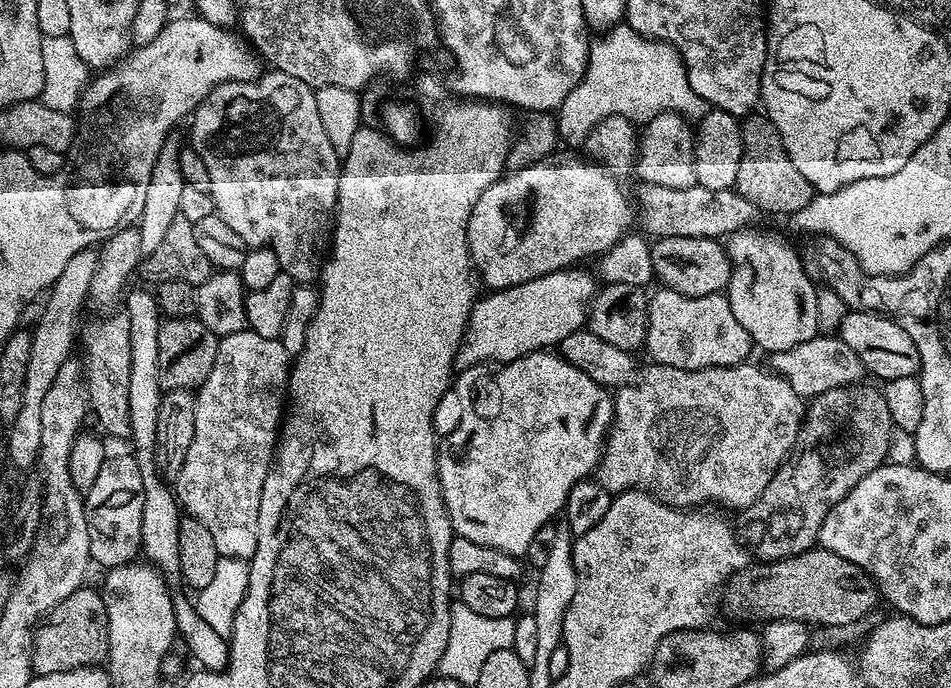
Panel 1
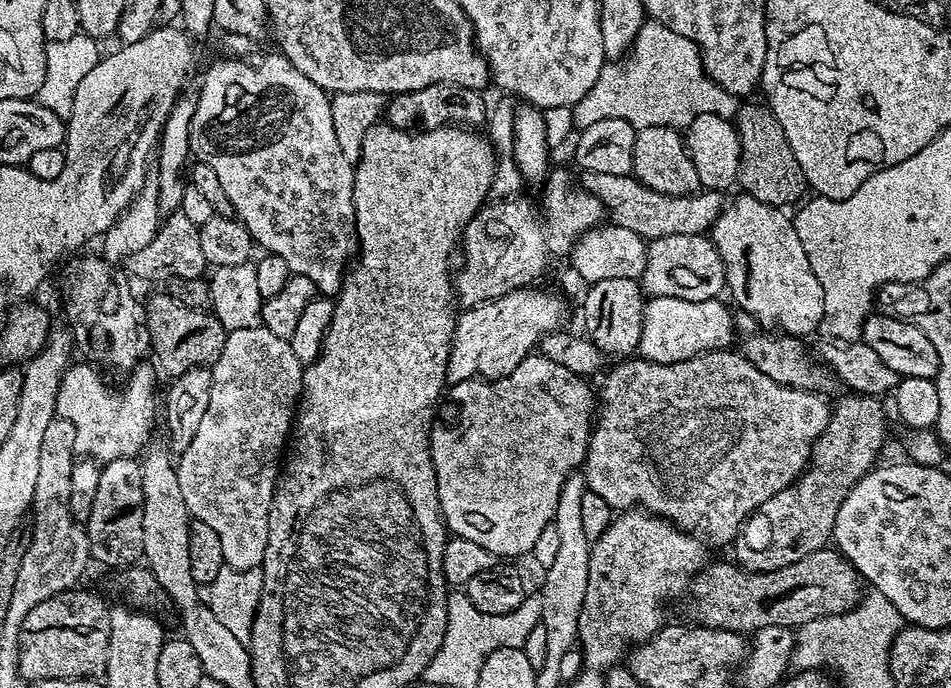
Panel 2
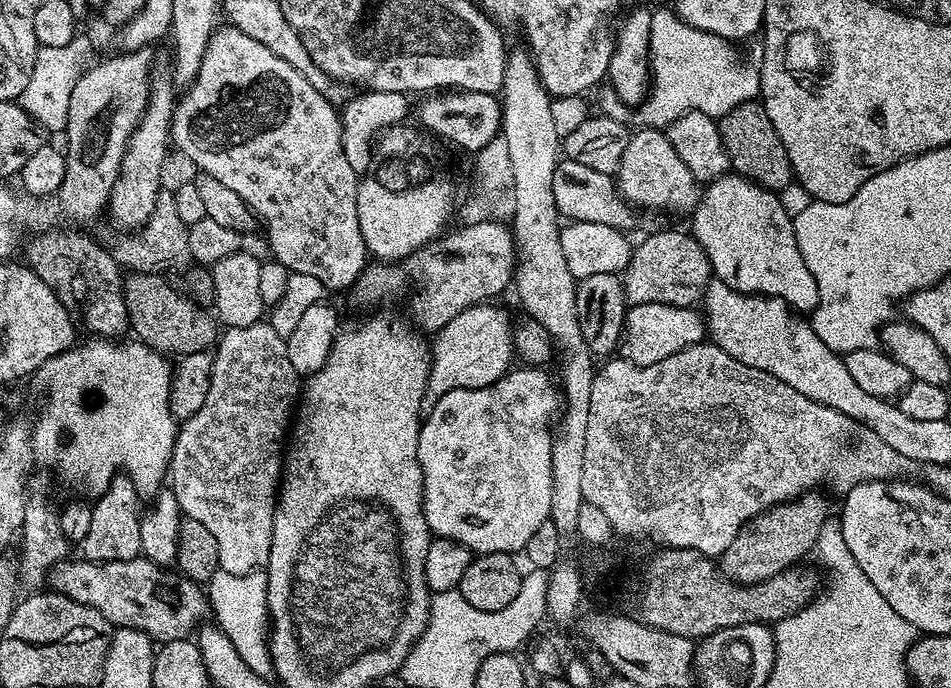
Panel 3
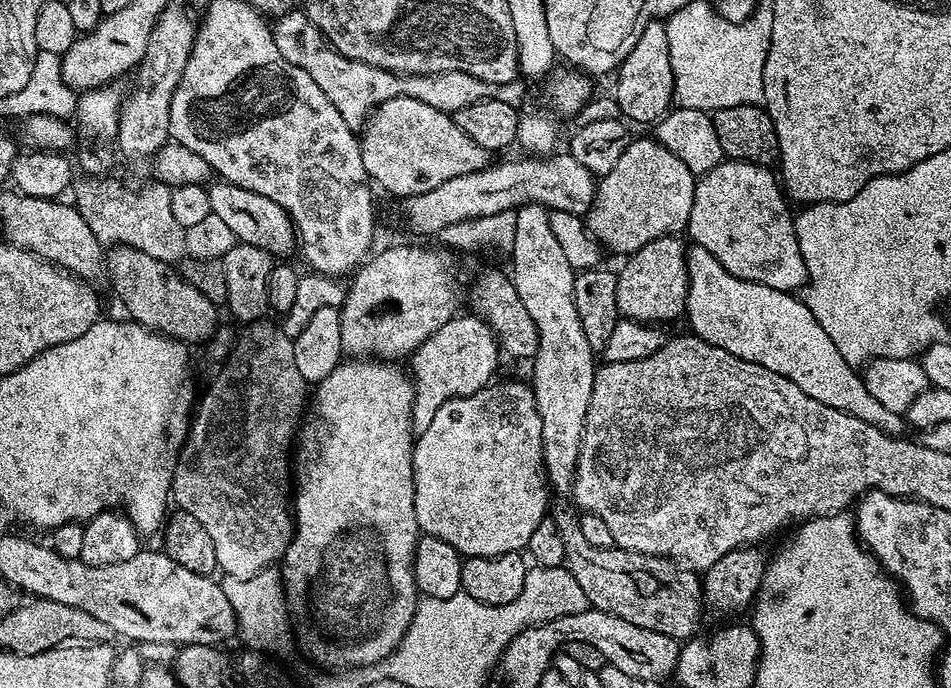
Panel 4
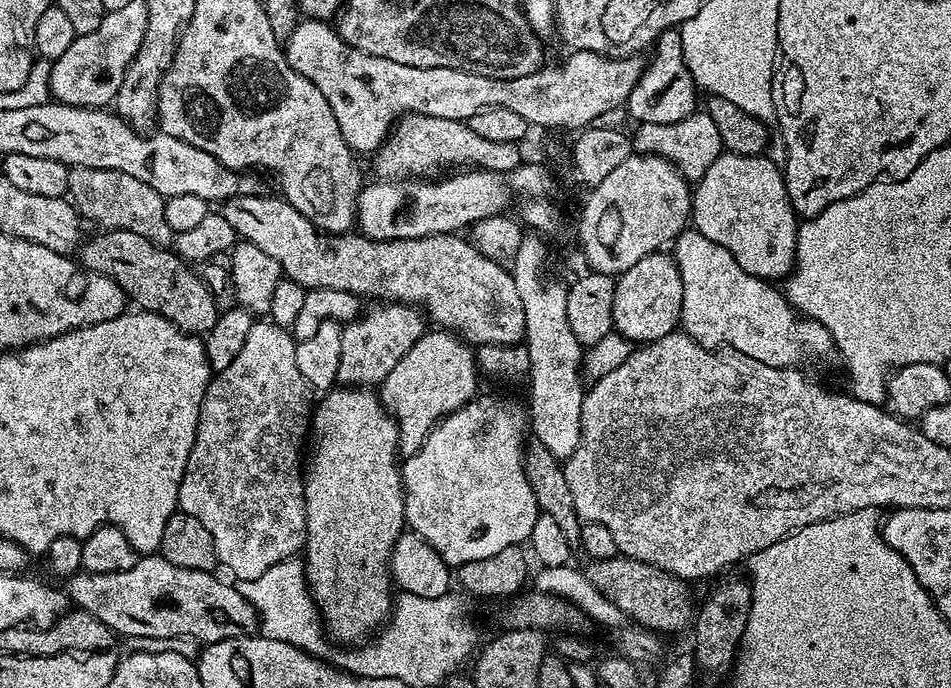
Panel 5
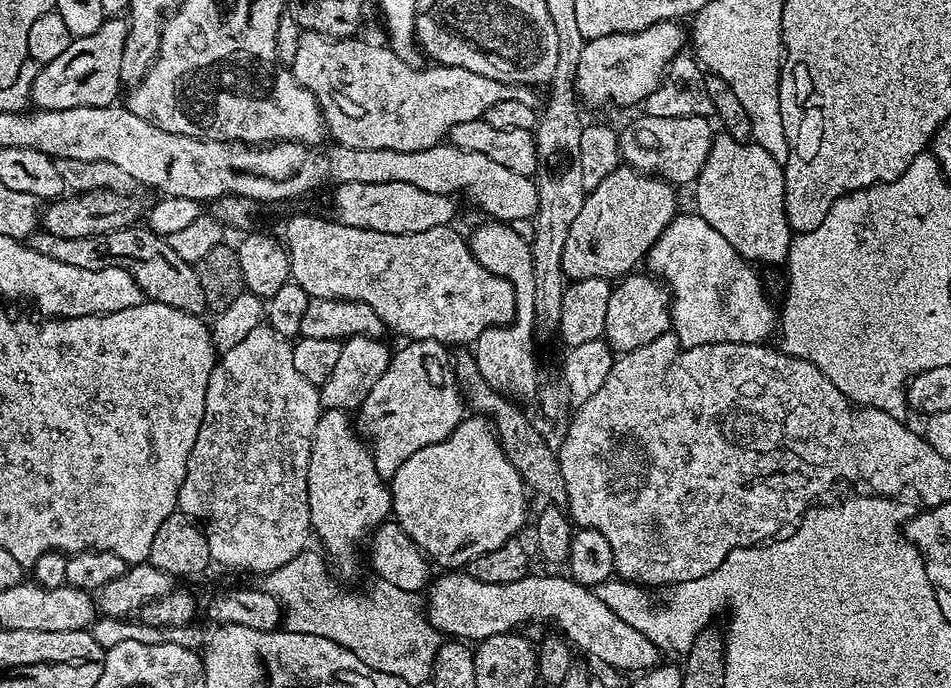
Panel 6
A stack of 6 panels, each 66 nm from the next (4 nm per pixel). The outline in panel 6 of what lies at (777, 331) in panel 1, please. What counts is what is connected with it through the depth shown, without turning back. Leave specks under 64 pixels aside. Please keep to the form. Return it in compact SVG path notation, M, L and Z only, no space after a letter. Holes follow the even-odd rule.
M726 134L713 135L710 154L706 154L706 166L702 166L694 181L695 188L696 215L706 218L706 222L710 222L710 226L714 226L714 230L718 230L718 234L722 234L722 238L726 238L726 242L738 250L742 259L757 265L783 265L787 261L794 233L788 225L784 205L784 164L777 157L771 156L761 144L730 138Z

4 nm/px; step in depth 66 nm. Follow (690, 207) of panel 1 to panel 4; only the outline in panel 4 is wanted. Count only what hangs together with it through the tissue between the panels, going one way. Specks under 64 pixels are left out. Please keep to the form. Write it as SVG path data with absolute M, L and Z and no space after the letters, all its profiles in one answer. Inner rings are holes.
M571 154L556 155L549 155L547 159L524 158L528 160L493 163L481 172L450 178L442 182L442 186L434 186L434 190L426 190L417 196L403 197L401 204L404 205L401 206L400 212L404 215L410 231L430 238L435 237L437 232L446 226L510 211L524 204L542 204L553 212L566 210L566 214L583 217L592 208L596 197L597 177Z

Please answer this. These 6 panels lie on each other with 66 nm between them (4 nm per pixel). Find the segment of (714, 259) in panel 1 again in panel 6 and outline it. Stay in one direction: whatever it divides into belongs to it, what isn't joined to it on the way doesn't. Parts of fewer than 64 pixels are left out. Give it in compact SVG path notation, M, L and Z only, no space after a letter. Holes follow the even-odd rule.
M651 274L636 275L623 277L613 287L606 309L603 339L608 341L616 354L633 352L647 346L648 343L654 342L654 338L662 338L662 334L666 334L672 326L672 306L667 287Z

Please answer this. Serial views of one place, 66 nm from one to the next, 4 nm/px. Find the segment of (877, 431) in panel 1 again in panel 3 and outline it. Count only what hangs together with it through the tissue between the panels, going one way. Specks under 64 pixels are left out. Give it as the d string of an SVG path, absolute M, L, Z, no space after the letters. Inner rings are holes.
M824 494L800 496L756 516L718 558L720 573L736 584L761 584L766 578L774 578L774 574L797 565L802 556L815 549L822 526L830 520L828 500L820 495Z

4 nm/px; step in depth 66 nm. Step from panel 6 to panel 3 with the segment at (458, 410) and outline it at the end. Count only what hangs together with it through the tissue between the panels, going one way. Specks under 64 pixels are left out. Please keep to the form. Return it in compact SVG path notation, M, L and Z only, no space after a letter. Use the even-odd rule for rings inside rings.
M485 302L462 310L462 314L450 318L450 322L435 333L430 344L429 397L435 398L459 388L490 386L508 375L514 364L514 320L508 317L506 309L492 307L496 306Z

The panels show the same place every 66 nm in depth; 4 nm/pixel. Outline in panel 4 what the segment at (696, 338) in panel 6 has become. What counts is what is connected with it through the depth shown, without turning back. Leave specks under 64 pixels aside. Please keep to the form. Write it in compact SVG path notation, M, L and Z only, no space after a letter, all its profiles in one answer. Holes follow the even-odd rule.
M689 247L687 254L686 321L692 327L689 328L691 335L710 346L726 350L726 354L734 354L734 358L766 366L766 370L774 370L774 374L790 378L802 394L810 394L810 398L814 398L814 402L822 402L822 406L834 406L834 410L862 418L891 436L903 433L905 417L894 410L886 410L886 406L866 390L863 375L848 364L842 354L838 354L838 346L830 342L830 334L822 330L818 318L814 318L801 297L799 300L799 295L734 278L726 266L722 266L722 262L718 262L718 258L705 248Z

